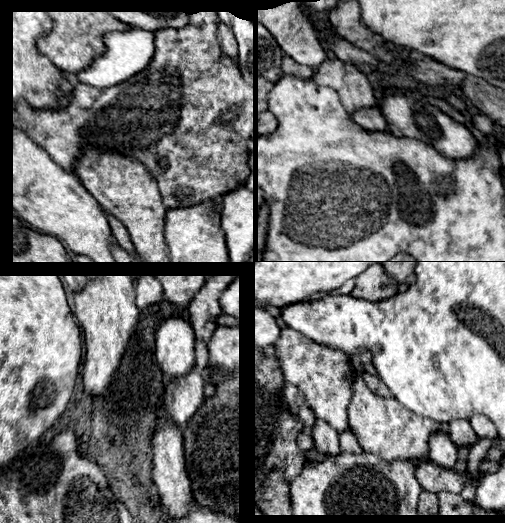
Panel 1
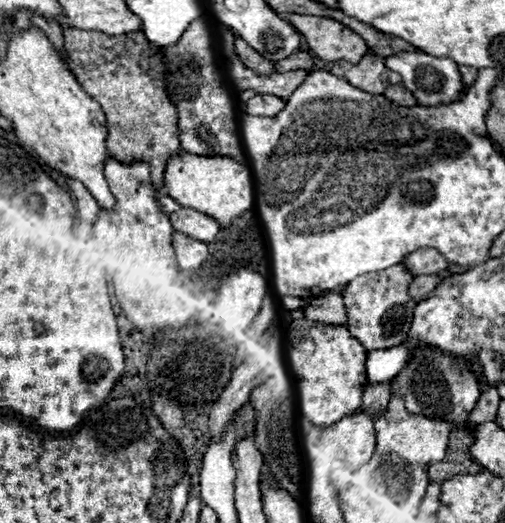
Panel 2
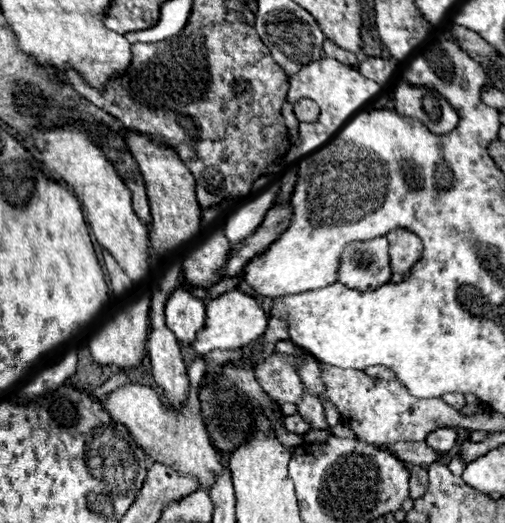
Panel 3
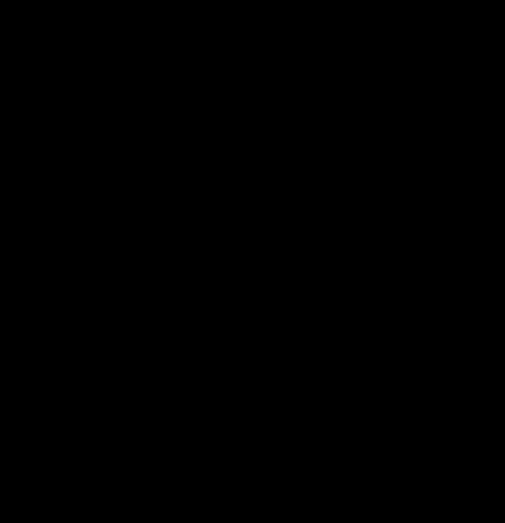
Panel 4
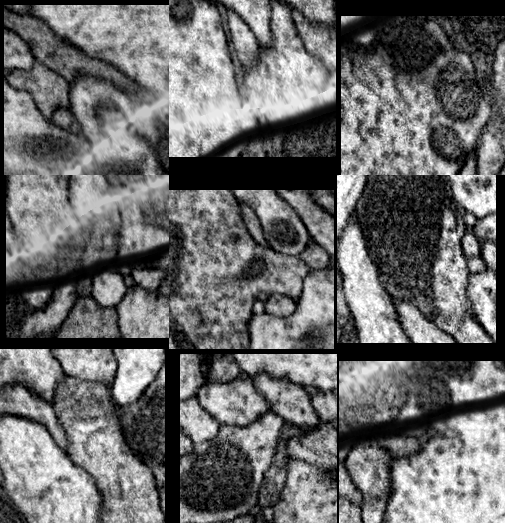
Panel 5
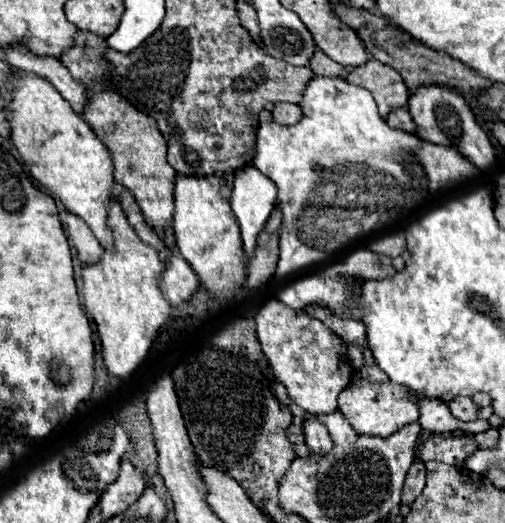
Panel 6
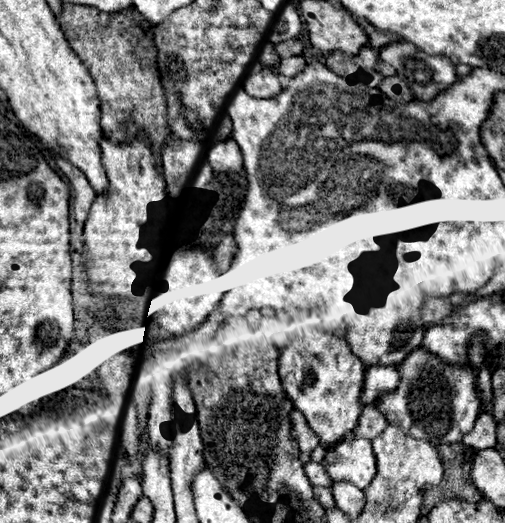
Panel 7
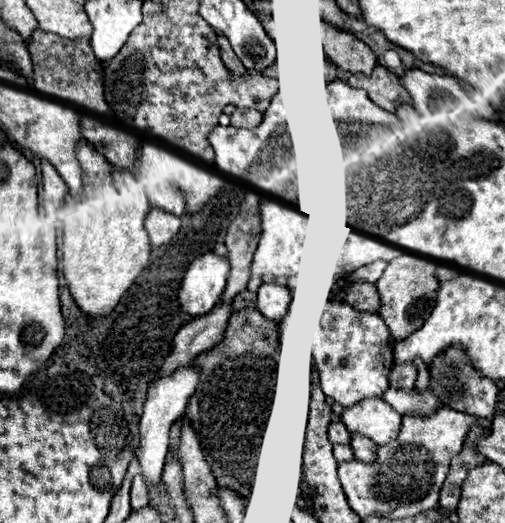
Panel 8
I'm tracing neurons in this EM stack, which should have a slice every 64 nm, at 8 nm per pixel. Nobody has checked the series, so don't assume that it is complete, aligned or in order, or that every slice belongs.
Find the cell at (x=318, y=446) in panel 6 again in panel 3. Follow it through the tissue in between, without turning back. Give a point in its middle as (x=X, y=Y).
(x=311, y=410)

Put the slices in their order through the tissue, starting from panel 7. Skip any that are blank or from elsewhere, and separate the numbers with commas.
7, 2, 8, 5, 6, 1, 3

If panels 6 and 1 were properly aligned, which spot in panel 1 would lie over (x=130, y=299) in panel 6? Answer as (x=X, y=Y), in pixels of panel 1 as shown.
(x=107, y=305)

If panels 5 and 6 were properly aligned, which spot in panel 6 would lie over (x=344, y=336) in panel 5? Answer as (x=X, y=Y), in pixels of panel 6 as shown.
(x=161, y=511)

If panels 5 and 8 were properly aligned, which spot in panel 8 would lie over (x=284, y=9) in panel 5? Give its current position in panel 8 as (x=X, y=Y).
(x=98, y=165)

